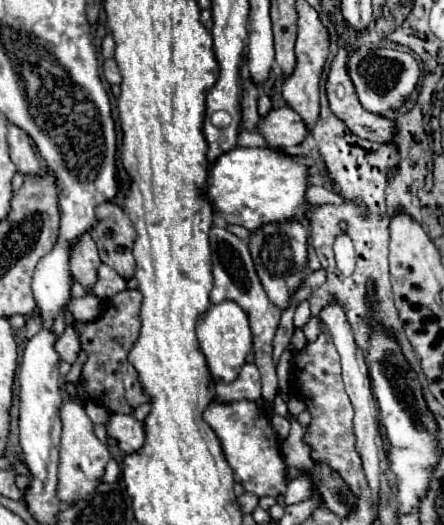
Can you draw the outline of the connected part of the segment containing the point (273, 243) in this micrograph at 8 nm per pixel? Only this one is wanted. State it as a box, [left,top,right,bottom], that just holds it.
[248,221,308,305]

